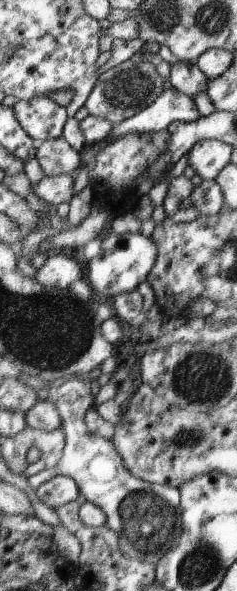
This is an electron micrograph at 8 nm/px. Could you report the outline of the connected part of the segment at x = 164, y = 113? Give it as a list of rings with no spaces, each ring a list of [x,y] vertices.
[[[172,87],[170,90],[163,90],[149,106],[145,106],[135,116],[113,124],[111,132],[99,142],[99,146],[105,146],[107,142],[129,132],[161,132],[165,131],[171,122],[193,122],[199,120],[199,117],[201,114],[192,98]]]

